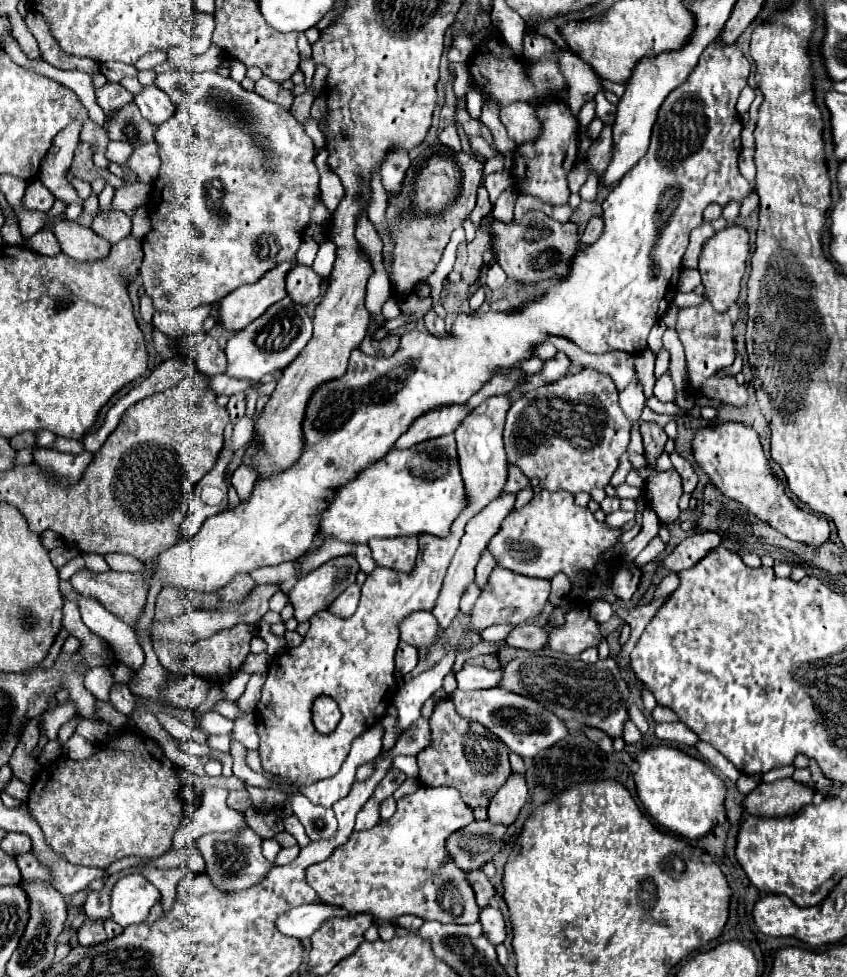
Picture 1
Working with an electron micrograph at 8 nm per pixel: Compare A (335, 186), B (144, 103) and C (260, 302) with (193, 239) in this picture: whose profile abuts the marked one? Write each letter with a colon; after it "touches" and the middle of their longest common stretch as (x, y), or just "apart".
A: touches (318, 175)
B: touches (171, 102)
C: touches (256, 280)

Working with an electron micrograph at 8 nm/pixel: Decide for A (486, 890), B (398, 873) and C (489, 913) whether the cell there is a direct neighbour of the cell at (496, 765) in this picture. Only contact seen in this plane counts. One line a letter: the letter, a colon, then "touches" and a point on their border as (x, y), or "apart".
A: apart
B: touches (450, 786)
C: apart

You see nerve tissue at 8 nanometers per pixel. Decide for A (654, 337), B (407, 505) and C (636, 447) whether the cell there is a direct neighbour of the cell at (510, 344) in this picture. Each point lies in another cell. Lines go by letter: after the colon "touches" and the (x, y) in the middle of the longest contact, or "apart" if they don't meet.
A: touches (649, 333)
B: touches (344, 484)
C: apart

